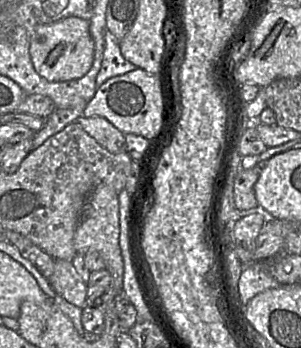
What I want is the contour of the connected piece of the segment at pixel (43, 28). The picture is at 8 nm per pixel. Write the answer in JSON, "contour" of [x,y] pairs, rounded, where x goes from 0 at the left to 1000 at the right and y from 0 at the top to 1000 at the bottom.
{"contour":[[[223,49],[120,75],[96,135],[116,204],[163,236],[216,236],[276,221],[309,187],[312,149],[299,60],[262,49]]]}

